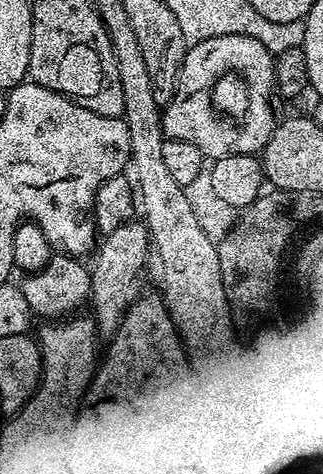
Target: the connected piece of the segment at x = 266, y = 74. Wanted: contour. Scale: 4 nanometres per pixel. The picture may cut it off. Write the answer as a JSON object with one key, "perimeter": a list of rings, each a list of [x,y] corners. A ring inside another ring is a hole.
{"perimeter":[[[219,36],[197,40],[189,47],[180,68],[180,77],[172,101],[163,105],[160,125],[170,140],[191,140],[204,157],[220,160],[230,154],[263,153],[278,116],[272,113],[272,96],[276,92],[276,56],[253,36]],[[228,80],[236,80],[237,88],[228,89]],[[228,116],[236,124],[228,124]]]}

